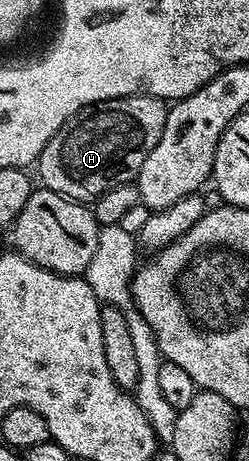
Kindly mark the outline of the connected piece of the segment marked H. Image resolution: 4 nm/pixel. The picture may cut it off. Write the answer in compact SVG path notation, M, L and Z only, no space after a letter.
M138 95L120 97L110 101L100 101L80 109L66 125L43 147L40 157L35 162L35 170L41 176L40 184L44 188L62 193L73 201L92 203L102 197L111 187L119 187L136 182L137 172L143 167L143 159L155 151L163 135L167 105L162 98Z

